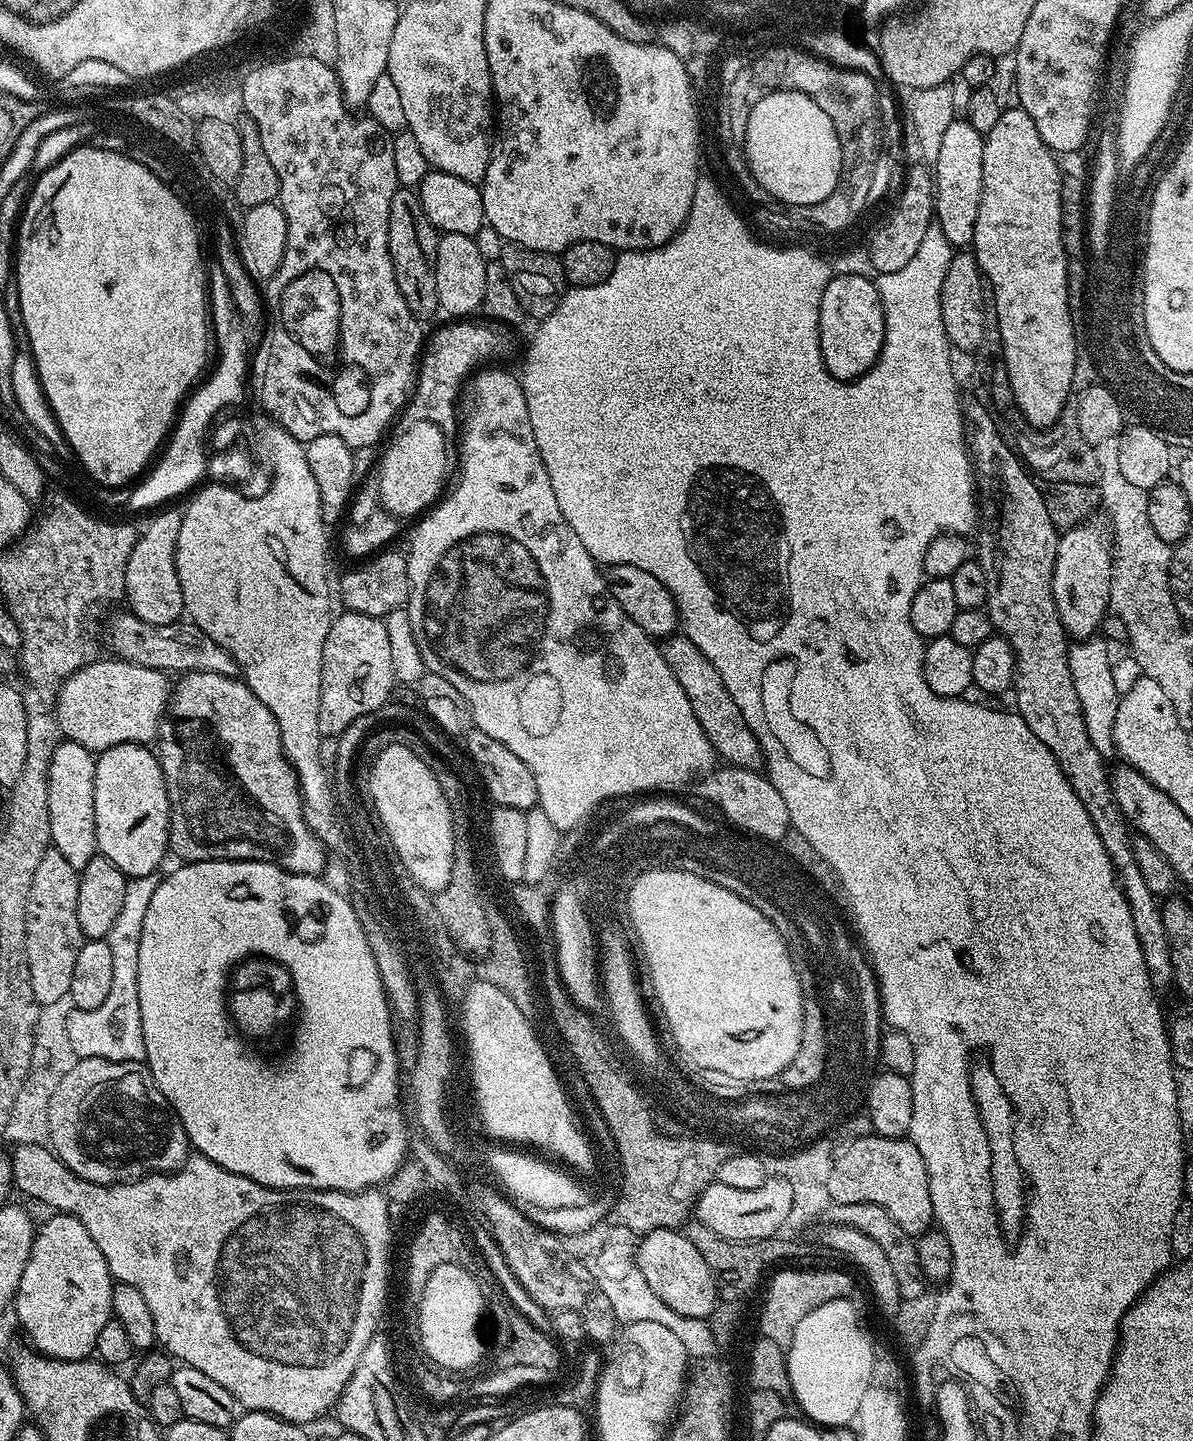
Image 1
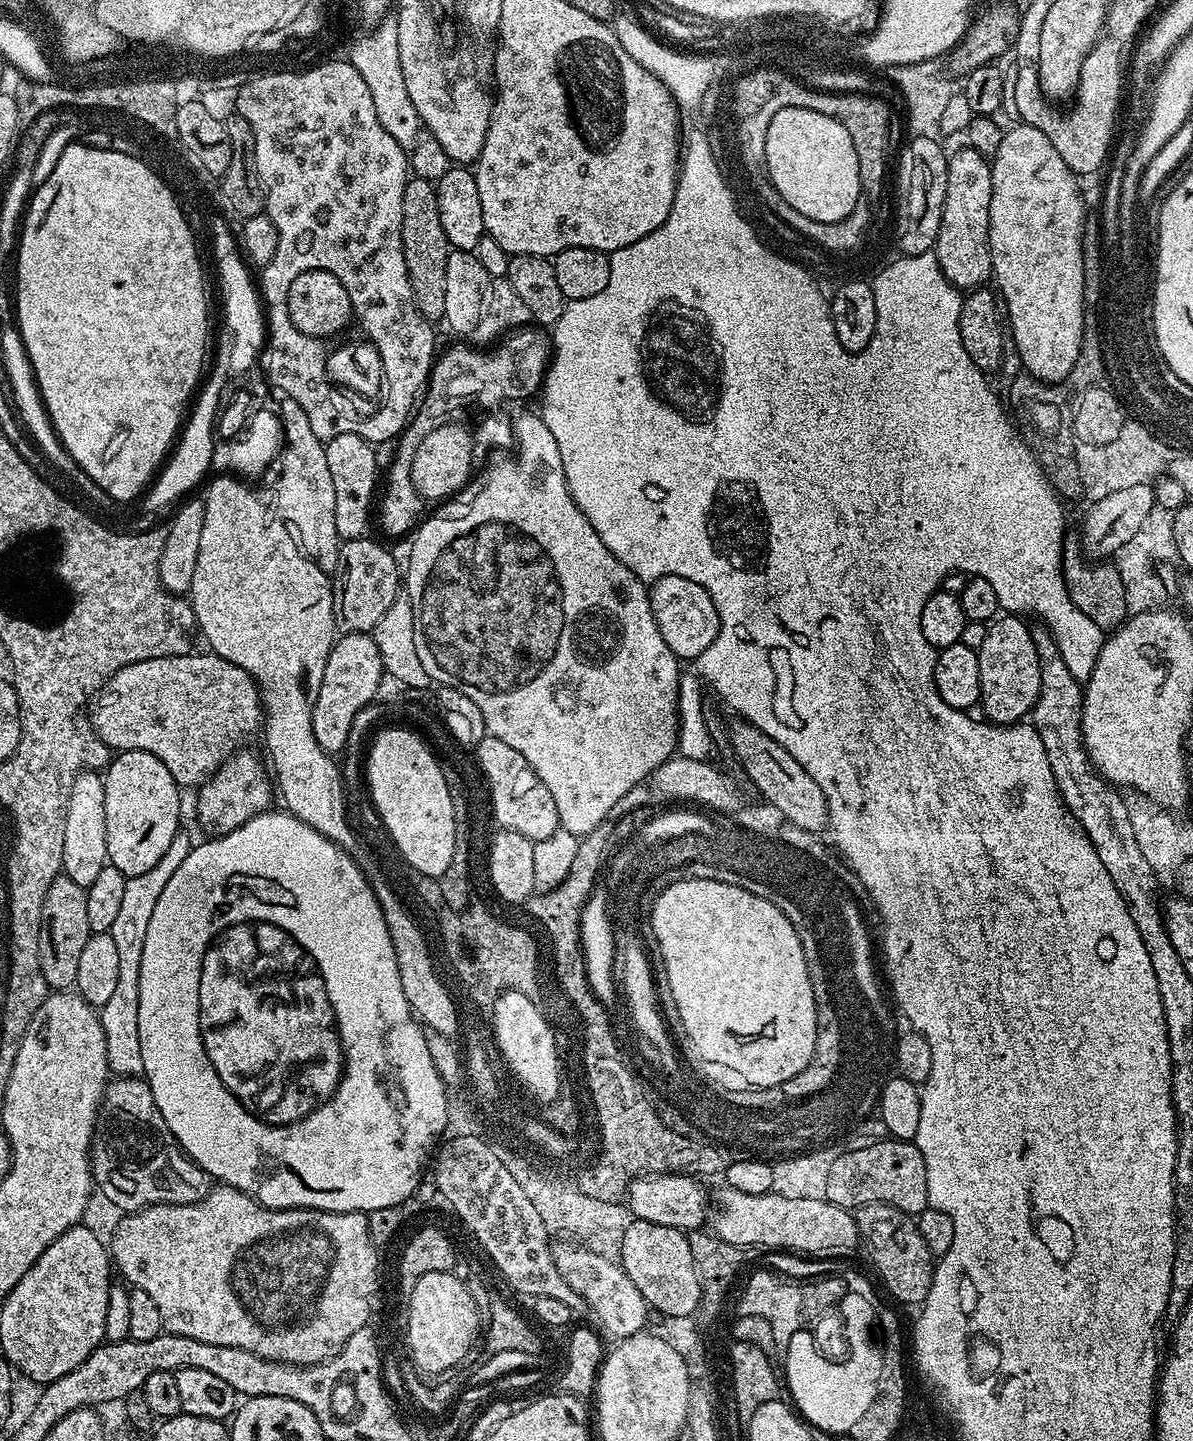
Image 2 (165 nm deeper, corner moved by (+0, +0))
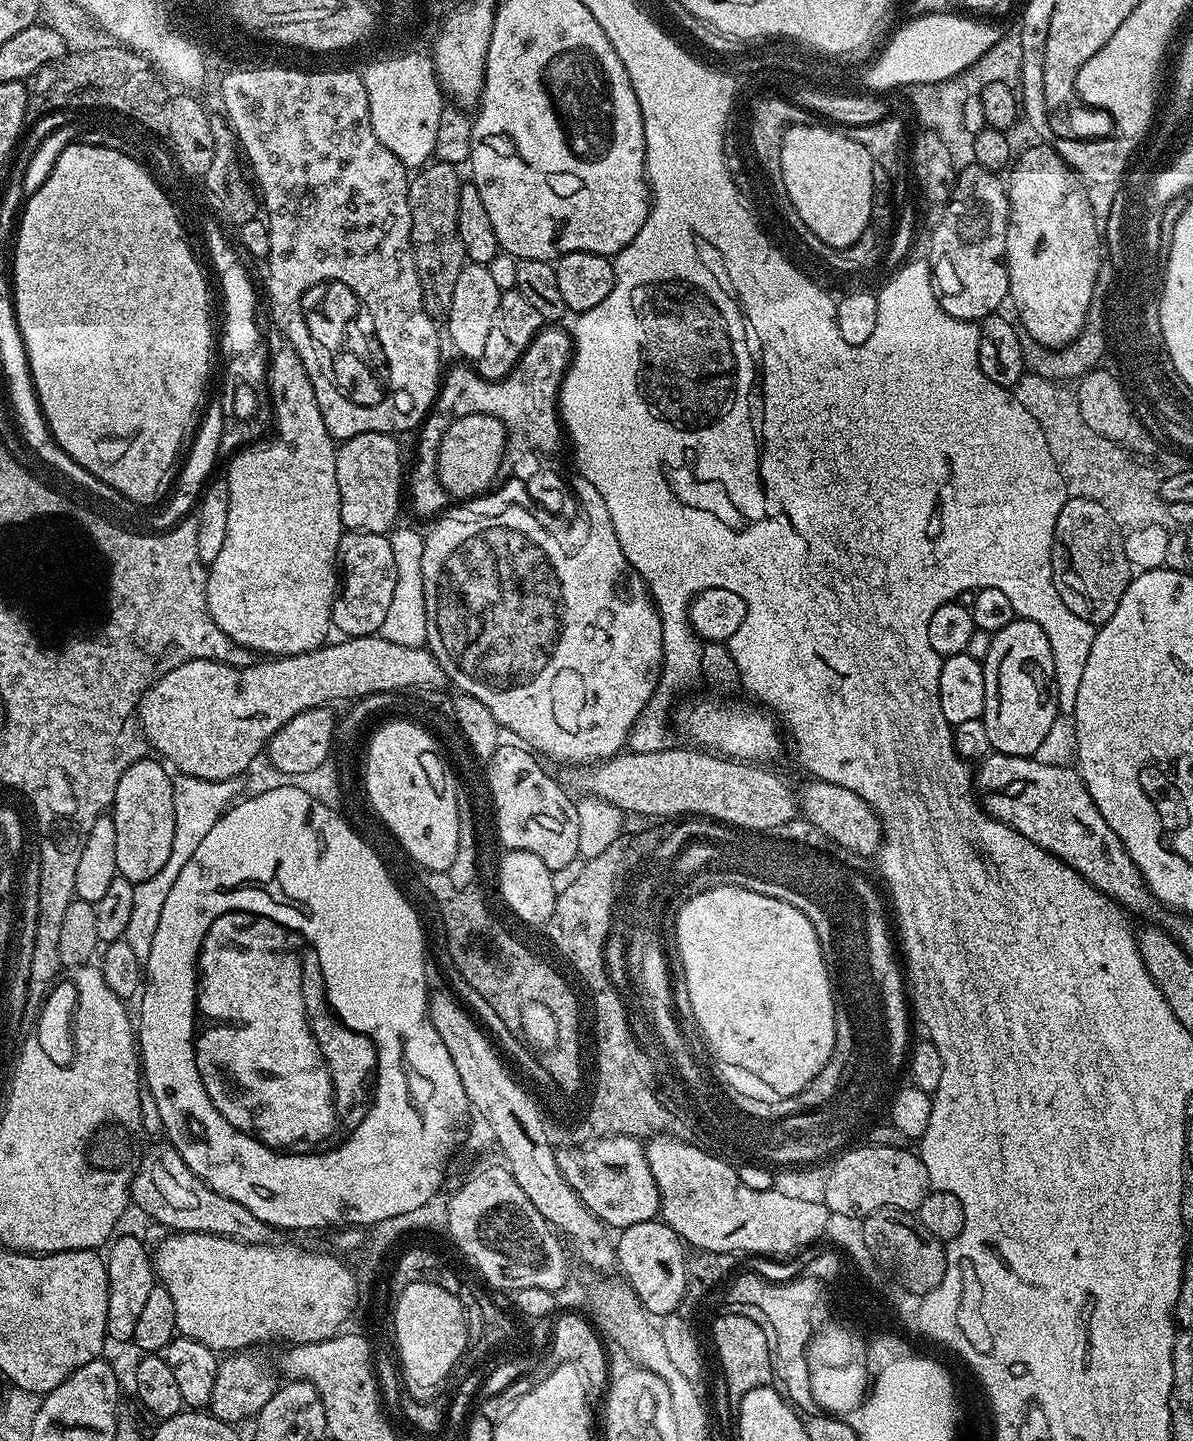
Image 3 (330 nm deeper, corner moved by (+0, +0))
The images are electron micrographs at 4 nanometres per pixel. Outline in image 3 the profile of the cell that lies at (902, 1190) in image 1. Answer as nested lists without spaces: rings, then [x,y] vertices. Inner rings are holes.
[[[865,1143],[862,1148],[841,1151],[835,1157],[836,1165],[828,1168],[828,1181],[824,1191],[823,1205],[833,1217],[866,1217],[883,1208],[897,1208],[903,1212],[915,1213],[922,1206],[922,1198],[930,1191],[926,1166],[915,1151],[907,1152],[907,1147],[891,1148]]]

